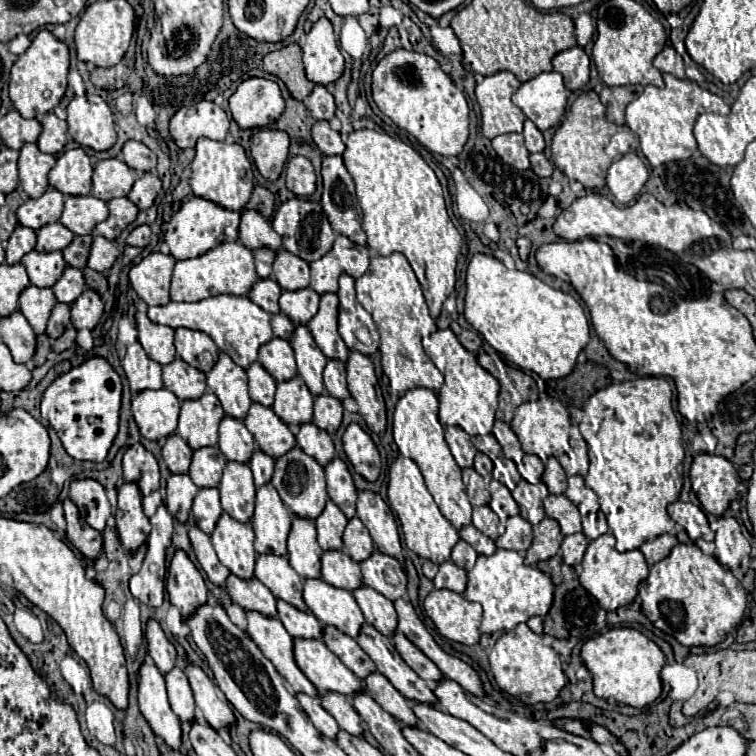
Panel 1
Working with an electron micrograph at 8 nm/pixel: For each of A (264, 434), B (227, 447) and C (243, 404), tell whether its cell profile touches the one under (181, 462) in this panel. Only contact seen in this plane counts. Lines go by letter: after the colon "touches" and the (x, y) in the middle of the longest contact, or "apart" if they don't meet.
A: apart
B: apart
C: apart

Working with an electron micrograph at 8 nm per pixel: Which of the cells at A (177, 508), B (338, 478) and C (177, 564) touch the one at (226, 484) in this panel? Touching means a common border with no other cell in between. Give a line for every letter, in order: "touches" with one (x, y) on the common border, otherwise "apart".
A: apart
B: apart
C: apart

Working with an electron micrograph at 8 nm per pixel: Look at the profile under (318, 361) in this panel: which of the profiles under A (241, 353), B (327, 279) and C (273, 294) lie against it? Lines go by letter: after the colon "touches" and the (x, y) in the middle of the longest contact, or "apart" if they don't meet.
A: apart
B: apart
C: apart

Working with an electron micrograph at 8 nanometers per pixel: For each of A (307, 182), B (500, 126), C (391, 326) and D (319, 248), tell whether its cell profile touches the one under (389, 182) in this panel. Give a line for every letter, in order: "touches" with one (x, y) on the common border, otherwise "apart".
A: apart
B: apart
C: touches (412, 270)
D: apart

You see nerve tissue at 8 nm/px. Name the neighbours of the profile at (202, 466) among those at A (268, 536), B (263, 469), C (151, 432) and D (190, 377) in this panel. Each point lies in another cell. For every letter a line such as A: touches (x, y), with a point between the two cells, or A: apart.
A: apart
B: apart
C: apart
D: apart

